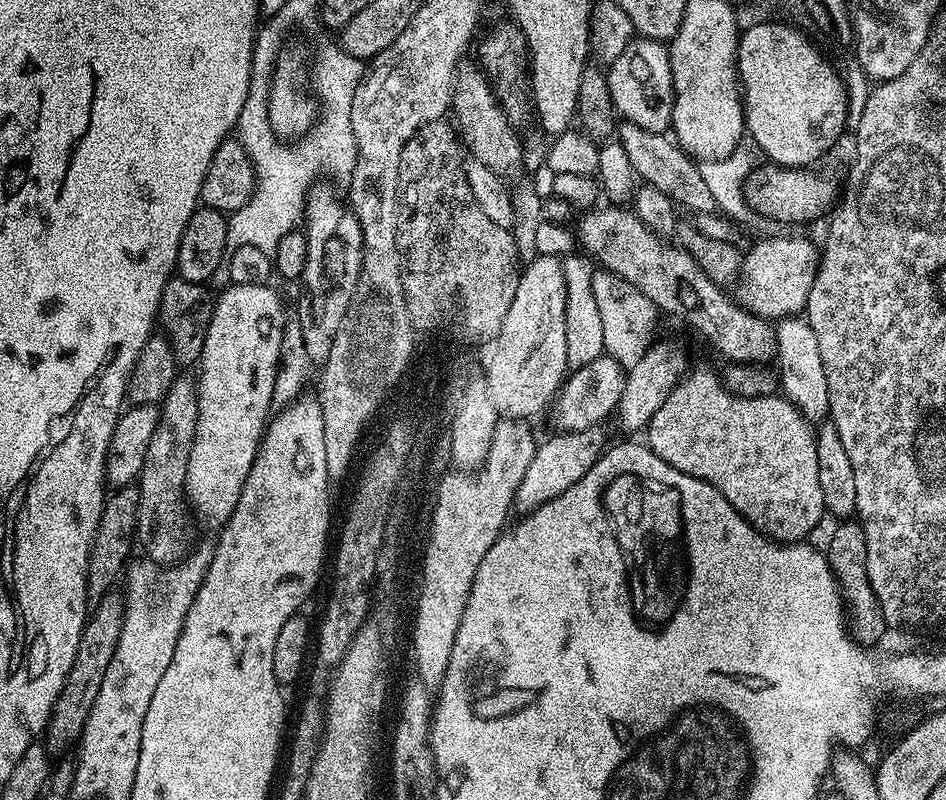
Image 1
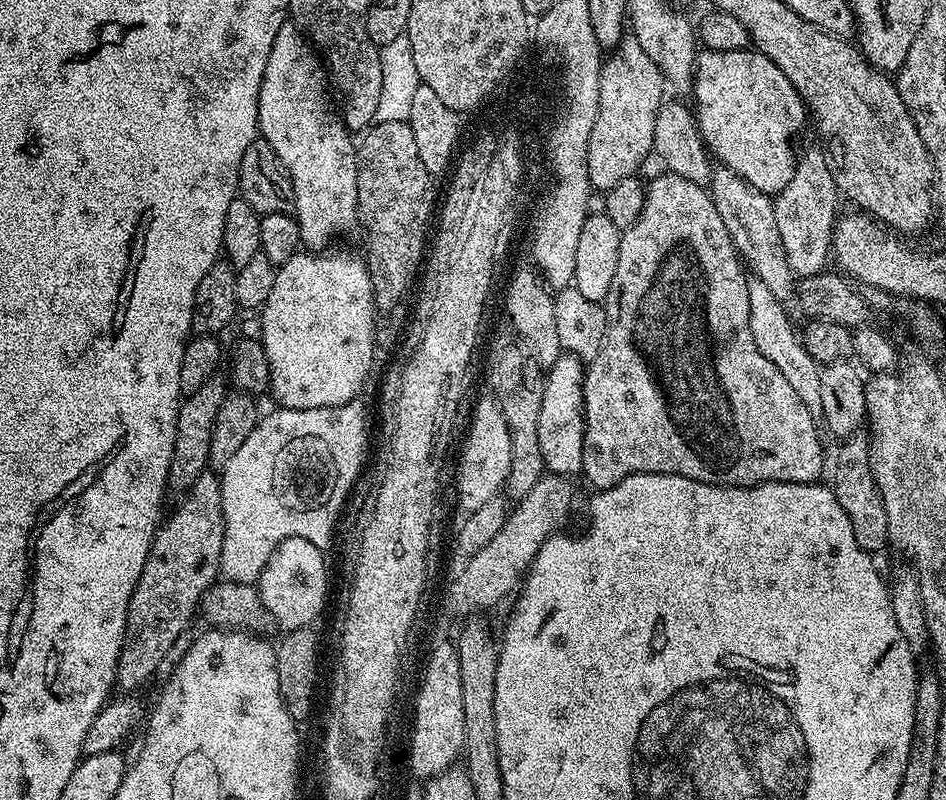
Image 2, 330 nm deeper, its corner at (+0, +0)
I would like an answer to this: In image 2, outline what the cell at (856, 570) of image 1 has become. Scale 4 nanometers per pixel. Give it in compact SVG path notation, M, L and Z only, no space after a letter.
M858 431L839 445L836 452L836 473L830 479L830 487L838 498L838 506L846 510L850 522L854 526L854 538L862 550L877 554L889 547L890 522L886 522L886 506L882 502L882 494L878 490L878 482L872 469L872 450L870 440L863 431Z

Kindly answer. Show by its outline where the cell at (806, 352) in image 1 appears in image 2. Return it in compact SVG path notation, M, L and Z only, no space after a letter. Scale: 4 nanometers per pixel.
M823 147L808 148L799 155L794 177L786 189L775 195L775 218L787 262L797 277L803 278L819 274L830 258L835 222L838 218L836 202L840 195L830 172L827 153Z

